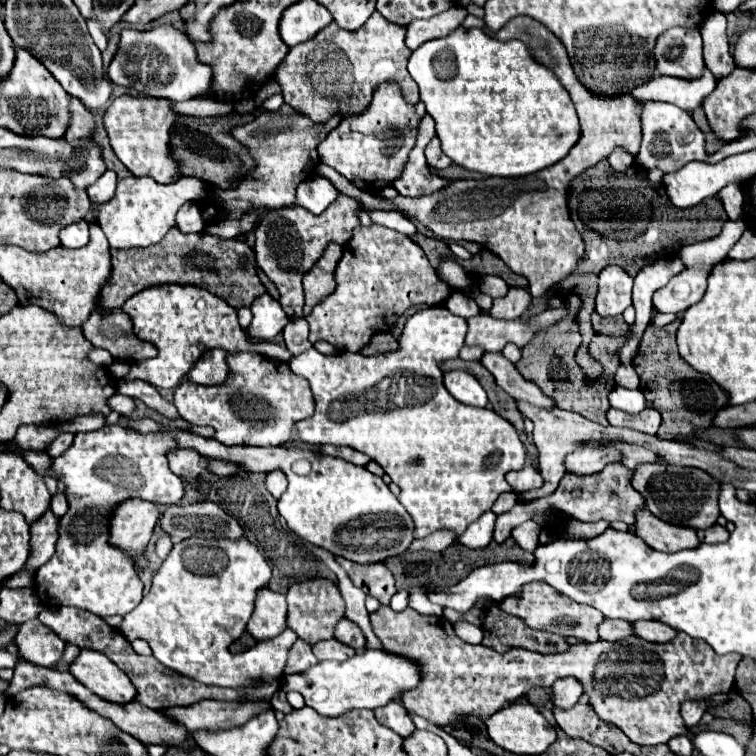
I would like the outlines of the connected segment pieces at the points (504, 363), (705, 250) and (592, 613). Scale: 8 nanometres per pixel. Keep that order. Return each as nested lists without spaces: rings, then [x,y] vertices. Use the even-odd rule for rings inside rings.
[[[500,352],[496,354],[484,354],[482,356],[482,366],[496,378],[496,384],[506,390],[514,400],[526,400],[528,404],[542,406],[542,408],[554,408],[556,404],[546,396],[534,382],[524,380],[516,366],[506,360]]]
[[[726,222],[724,230],[720,236],[712,238],[712,240],[704,240],[704,242],[696,242],[696,244],[690,244],[683,246],[678,254],[678,257],[682,262],[688,262],[688,268],[684,268],[680,274],[676,274],[664,288],[656,290],[654,294],[654,308],[658,312],[674,312],[674,314],[680,314],[684,312],[686,308],[690,308],[692,304],[696,304],[704,292],[706,292],[706,280],[708,280],[708,274],[710,274],[710,264],[708,262],[720,262],[722,258],[728,256],[728,252],[734,248],[734,244],[738,242],[738,238],[742,236],[742,232],[746,230],[744,222]]]
[[[532,582],[526,584],[522,588],[520,596],[508,596],[506,600],[500,602],[500,608],[508,614],[514,614],[518,618],[522,618],[530,628],[538,628],[538,630],[546,630],[546,632],[554,632],[560,636],[576,636],[584,642],[598,642],[598,624],[602,624],[604,616],[602,612],[598,612],[592,606],[586,604],[578,604],[562,594],[558,594],[552,586],[548,586],[546,582]]]

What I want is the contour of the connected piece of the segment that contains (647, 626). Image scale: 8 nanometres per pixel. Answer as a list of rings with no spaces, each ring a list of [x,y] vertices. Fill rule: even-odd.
[[[634,622],[634,634],[648,640],[648,642],[656,642],[656,644],[664,644],[674,640],[676,632],[674,628],[666,628],[666,624],[662,622]]]

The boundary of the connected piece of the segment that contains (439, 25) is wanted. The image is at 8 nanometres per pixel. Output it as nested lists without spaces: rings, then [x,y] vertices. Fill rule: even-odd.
[[[454,6],[446,12],[442,12],[440,16],[432,16],[428,20],[414,20],[412,24],[406,26],[406,46],[410,50],[416,50],[424,42],[448,36],[454,28],[458,28],[462,24],[466,14],[468,12],[464,6]]]

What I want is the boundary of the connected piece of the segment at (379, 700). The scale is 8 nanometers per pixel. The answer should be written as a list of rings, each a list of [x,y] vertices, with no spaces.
[[[364,650],[344,662],[318,662],[314,668],[308,668],[300,674],[284,676],[282,690],[300,692],[306,700],[306,706],[314,708],[322,716],[340,716],[352,708],[376,710],[386,706],[394,700],[394,696],[402,696],[404,692],[416,688],[420,680],[422,666],[418,666],[418,660],[390,654],[386,650]]]

